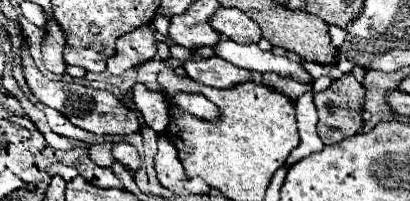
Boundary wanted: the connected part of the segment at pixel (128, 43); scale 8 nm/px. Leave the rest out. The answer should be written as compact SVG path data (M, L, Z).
M153 22L127 33L116 41L116 53L107 59L107 71L113 75L121 75L149 59L157 53L156 31Z

